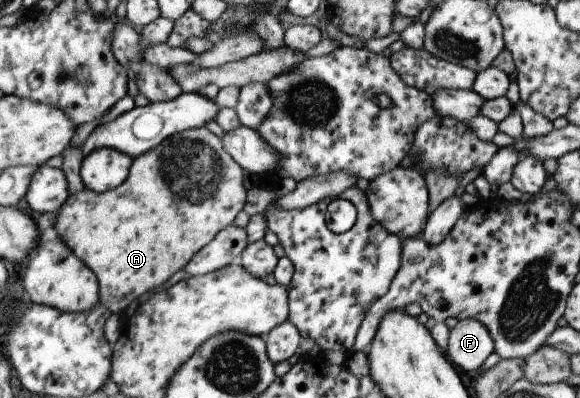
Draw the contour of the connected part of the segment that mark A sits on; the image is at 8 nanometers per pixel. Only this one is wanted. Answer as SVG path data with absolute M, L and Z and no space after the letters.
M205 126L183 130L166 137L159 145L133 158L128 169L128 176L115 189L95 193L83 188L81 191L69 194L55 213L53 227L56 235L65 244L65 247L68 247L73 252L73 255L95 274L99 288L98 303L103 304L103 307L106 307L111 314L119 315L139 296L155 289L155 287L159 287L159 285L163 285L175 271L184 269L197 251L206 243L209 243L219 230L232 223L233 218L242 209L246 200L247 192L243 188L244 173L245 171L242 167L239 167L239 164L235 163L235 160L223 149L221 140L209 132Z

